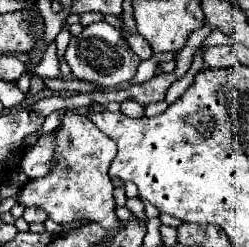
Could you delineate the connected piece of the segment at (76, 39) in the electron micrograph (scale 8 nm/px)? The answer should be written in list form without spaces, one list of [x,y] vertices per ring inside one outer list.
[[[102,20],[86,26],[80,36],[72,36],[66,48],[66,64],[78,80],[98,82],[102,86],[124,86],[134,78],[140,58],[126,44],[122,32]]]

